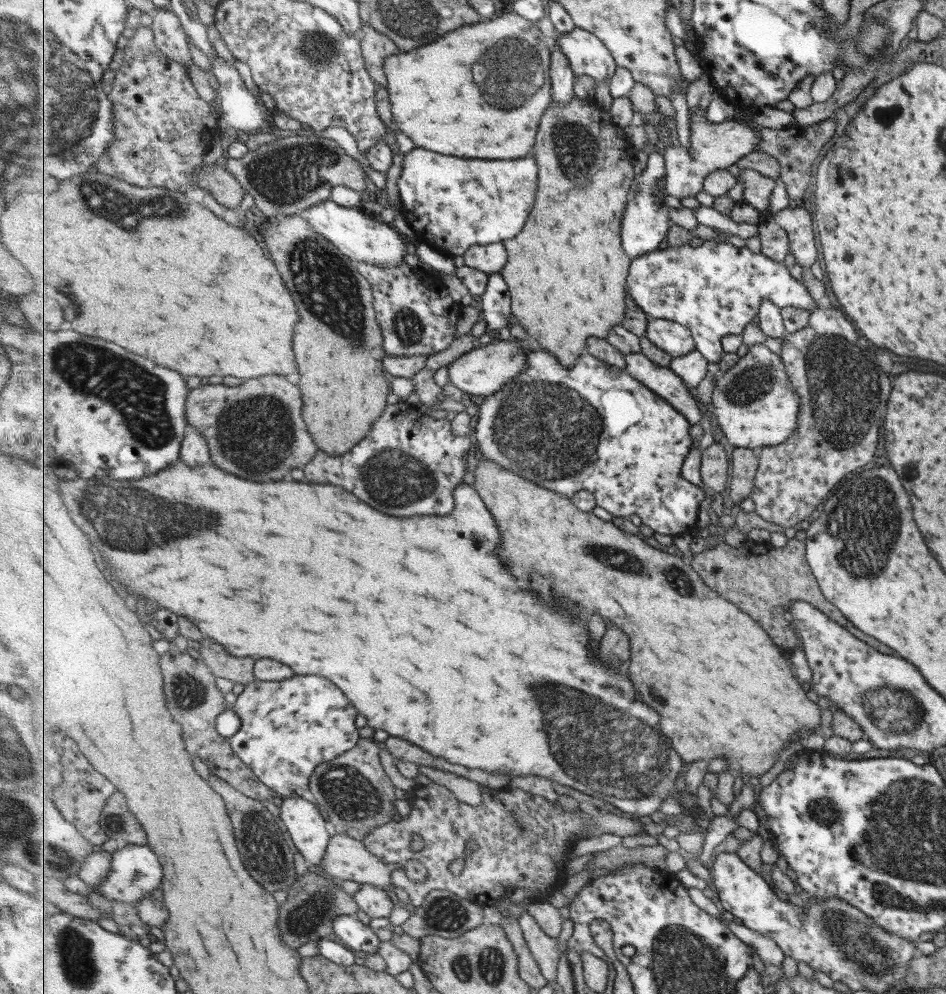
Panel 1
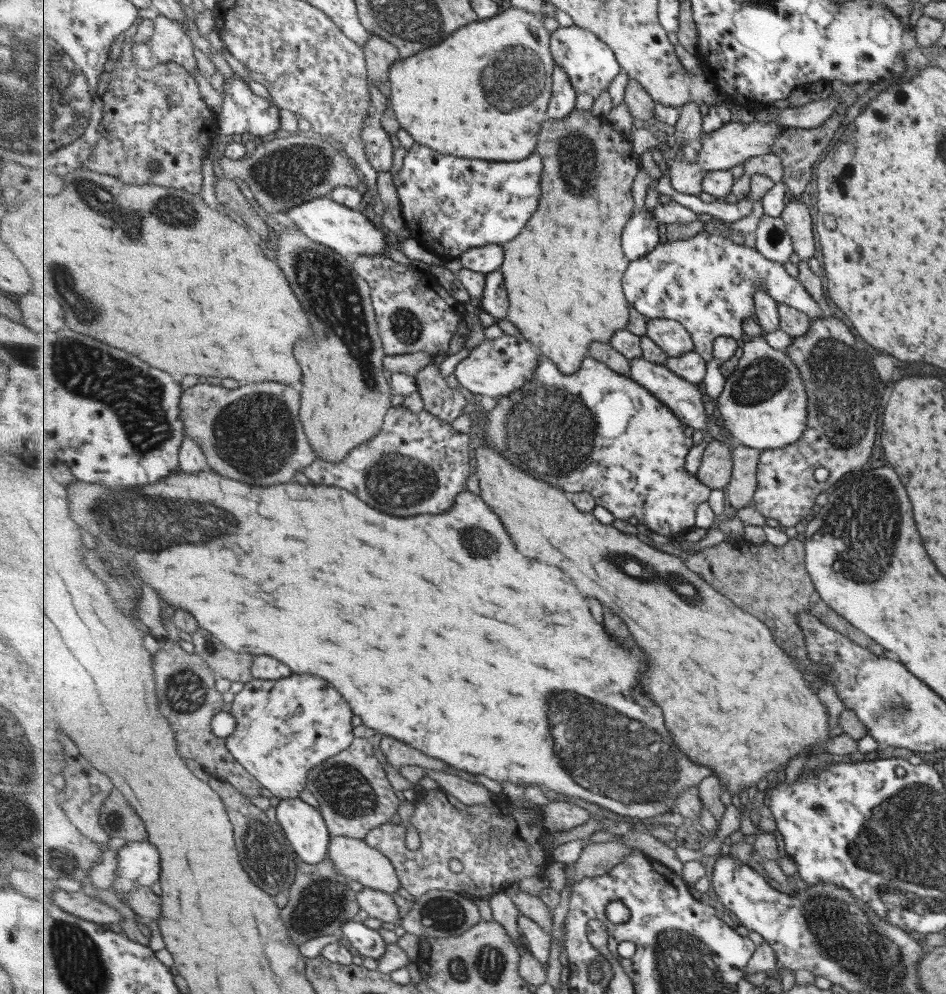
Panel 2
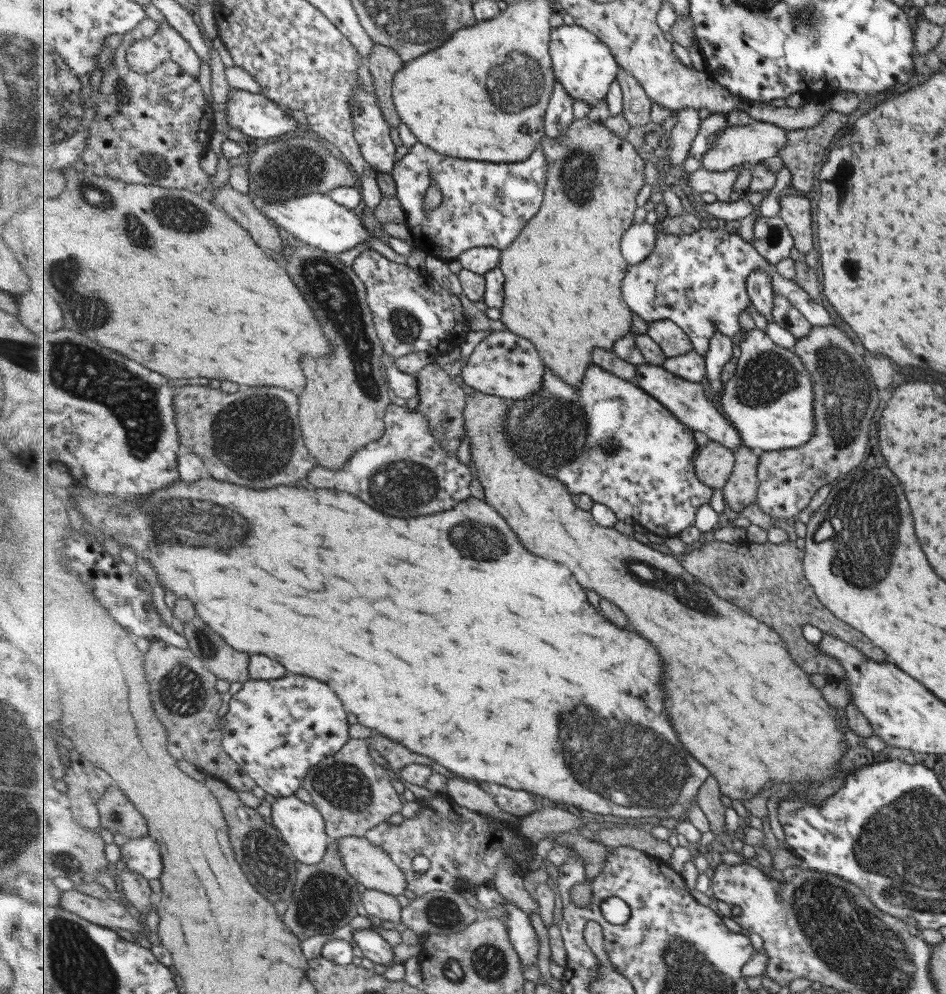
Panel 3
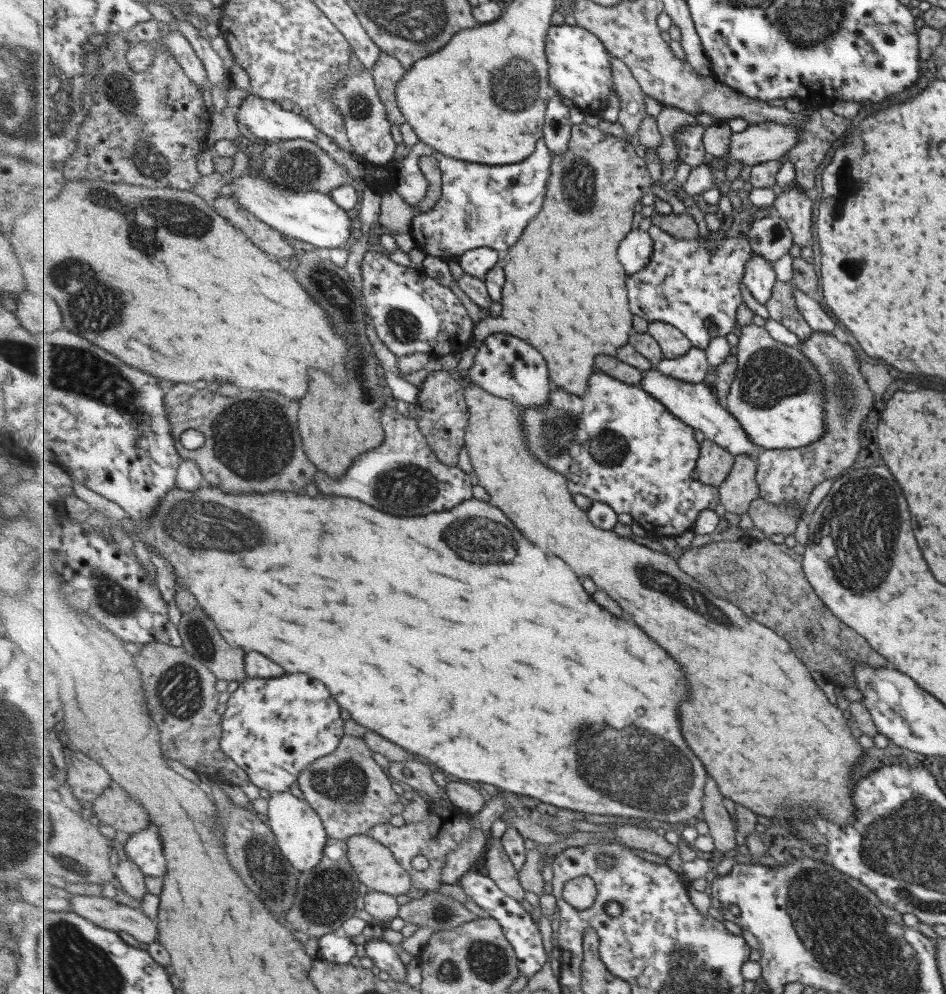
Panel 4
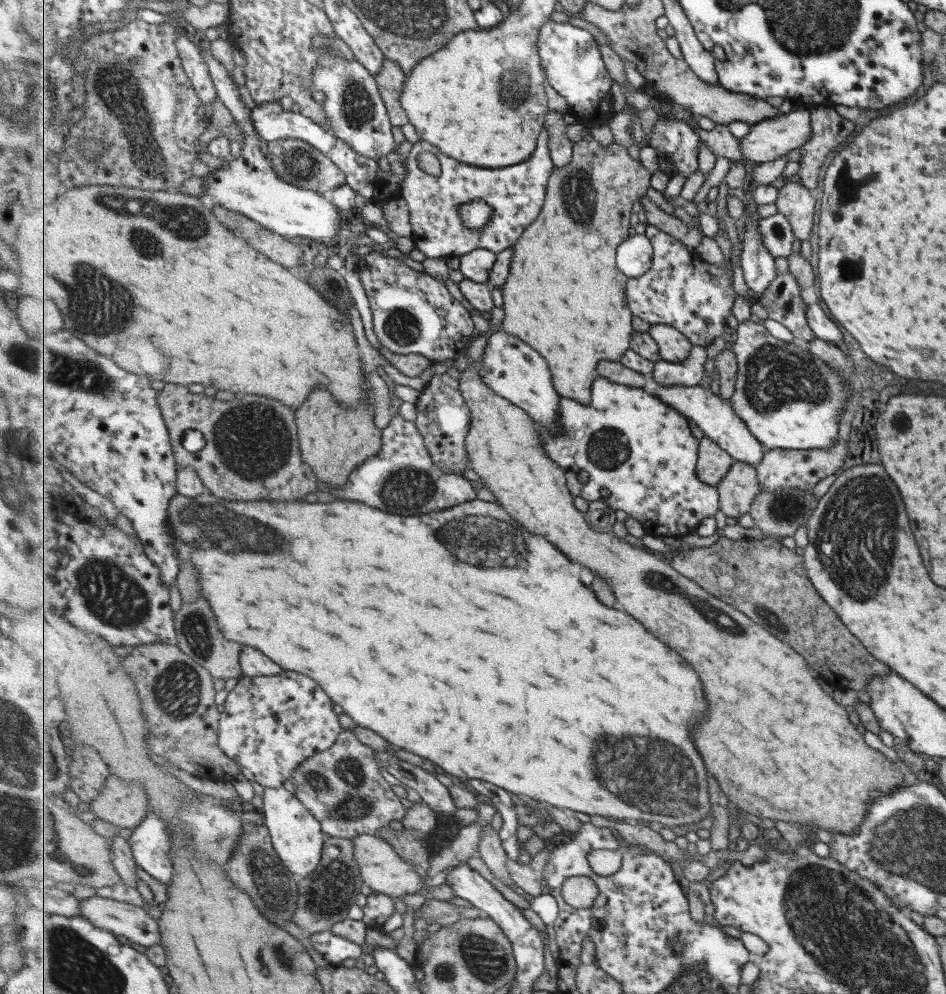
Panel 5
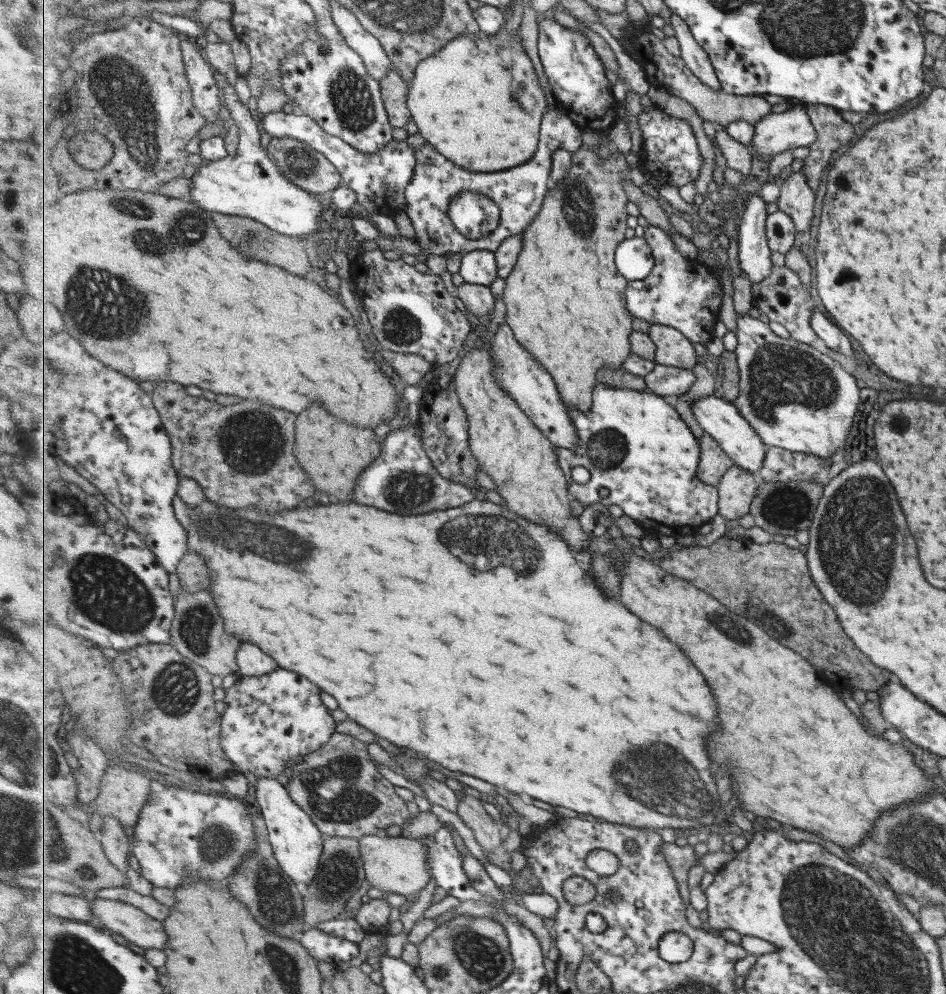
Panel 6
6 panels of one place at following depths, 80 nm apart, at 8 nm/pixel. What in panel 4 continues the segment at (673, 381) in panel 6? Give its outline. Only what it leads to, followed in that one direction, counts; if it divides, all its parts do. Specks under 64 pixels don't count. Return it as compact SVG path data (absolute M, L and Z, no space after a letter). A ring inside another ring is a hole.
M693 347L687 354L674 359L663 359L656 368L673 378L699 384L711 381L707 374L710 362L706 350Z

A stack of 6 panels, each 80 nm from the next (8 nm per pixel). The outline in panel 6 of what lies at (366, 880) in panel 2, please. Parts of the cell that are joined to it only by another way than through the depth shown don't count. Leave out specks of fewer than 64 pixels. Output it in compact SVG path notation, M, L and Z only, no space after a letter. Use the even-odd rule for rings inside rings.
M382 834L365 835L360 838L360 851L363 857L368 882L383 893L395 892L404 897L421 892L429 882L427 872L428 848L420 839L387 837Z

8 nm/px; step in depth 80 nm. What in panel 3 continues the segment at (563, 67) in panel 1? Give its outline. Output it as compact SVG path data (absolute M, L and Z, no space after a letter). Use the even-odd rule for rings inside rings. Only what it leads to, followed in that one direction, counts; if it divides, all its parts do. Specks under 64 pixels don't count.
M556 79L554 93L546 113L547 135L558 137L564 135L566 128L575 120L573 117L573 97L565 85Z

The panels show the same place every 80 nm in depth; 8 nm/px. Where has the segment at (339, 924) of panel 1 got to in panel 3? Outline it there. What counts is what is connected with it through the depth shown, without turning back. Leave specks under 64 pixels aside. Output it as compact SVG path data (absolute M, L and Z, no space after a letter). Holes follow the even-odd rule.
M367 929L359 930L359 932L353 932L352 937L363 956L372 962L383 964L387 968L397 964L394 947L385 938L381 938L377 932Z

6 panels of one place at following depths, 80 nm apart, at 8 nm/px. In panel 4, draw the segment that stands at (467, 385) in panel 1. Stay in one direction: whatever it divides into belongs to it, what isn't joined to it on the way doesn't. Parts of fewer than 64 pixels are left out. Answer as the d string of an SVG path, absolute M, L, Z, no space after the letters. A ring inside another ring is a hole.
M493 333L480 343L469 377L481 388L522 407L542 407L551 402L552 377L543 354L529 342L506 333Z

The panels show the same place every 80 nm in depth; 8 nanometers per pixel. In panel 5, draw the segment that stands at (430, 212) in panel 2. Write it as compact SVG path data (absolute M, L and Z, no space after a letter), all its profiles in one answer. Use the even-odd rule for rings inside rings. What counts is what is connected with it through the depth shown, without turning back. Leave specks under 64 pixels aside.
M545 125L539 138L539 146L537 146L537 154L533 154L533 158L529 158L529 162L521 162L517 166L507 166L507 168L479 168L479 166L469 166L465 162L457 162L449 156L445 156L443 152L439 152L435 146L431 146L430 142L418 140L413 144L412 149L406 156L407 176L402 186L403 198L408 202L411 211L411 222L413 227L413 237L416 242L417 249L429 258L451 257L454 255L467 255L478 249L491 250L495 254L503 253L507 249L511 249L516 242L523 236L523 230L527 229L533 221L539 217L539 212L545 204L545 194L547 194L547 184L554 173L554 162L552 159L552 150L549 148L550 133L548 126ZM421 152L431 152L438 157L441 166L441 175L439 177L427 174L425 170L419 168L417 156ZM480 198L488 202L493 209L493 216L483 228L470 229L460 215L460 206Z

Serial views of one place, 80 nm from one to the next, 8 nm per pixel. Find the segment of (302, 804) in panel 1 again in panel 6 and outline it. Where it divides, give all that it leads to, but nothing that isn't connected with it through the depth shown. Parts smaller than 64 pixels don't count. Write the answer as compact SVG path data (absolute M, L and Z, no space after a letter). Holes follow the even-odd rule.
M257 778L256 807L266 818L270 843L283 870L295 881L308 885L318 875L323 856L323 839L315 819L293 800L288 787L274 778Z

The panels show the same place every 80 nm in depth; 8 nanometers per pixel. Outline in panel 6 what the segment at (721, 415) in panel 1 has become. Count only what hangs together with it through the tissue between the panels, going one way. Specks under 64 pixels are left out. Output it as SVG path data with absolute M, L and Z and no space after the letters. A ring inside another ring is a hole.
M737 314L737 346L740 366L740 393L733 401L748 419L768 448L813 454L829 460L829 456L845 446L859 388L855 380L837 364L837 359L819 353L810 345L789 337L777 336L769 324L747 314Z

